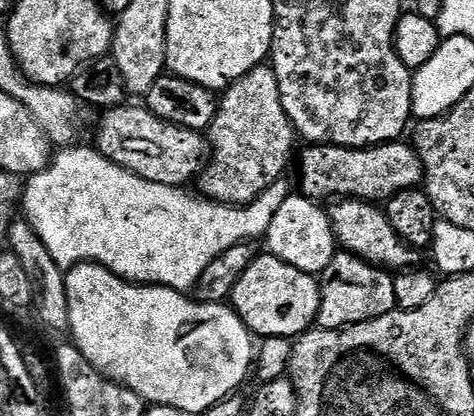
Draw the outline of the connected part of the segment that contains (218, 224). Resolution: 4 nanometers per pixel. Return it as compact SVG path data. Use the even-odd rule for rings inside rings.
M78 147L59 151L62 153L59 156L57 153L43 172L36 172L29 177L20 200L20 204L26 207L26 223L63 270L69 270L75 264L98 264L131 284L175 288L185 293L197 285L200 274L208 270L208 262L212 262L212 258L224 254L224 250L237 244L257 241L257 236L258 239L265 237L276 210L280 210L292 192L291 185L289 188L287 181L281 179L247 204L217 204L196 194L189 196L187 189L182 186L173 188L148 182L113 164L93 147Z

